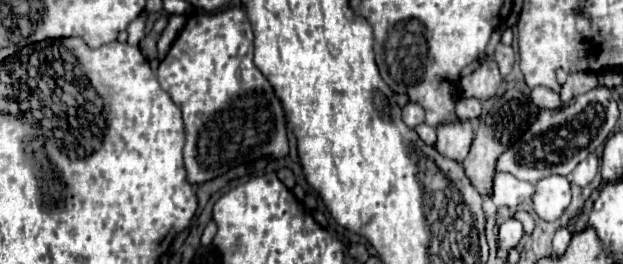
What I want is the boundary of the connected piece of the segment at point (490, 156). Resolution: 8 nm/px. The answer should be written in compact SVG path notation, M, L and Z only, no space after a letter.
M510 88L504 94L498 94L494 98L492 108L480 116L480 126L478 132L474 136L474 142L470 146L470 154L466 156L466 160L462 162L466 176L472 180L472 184L482 192L488 194L492 188L492 178L494 178L494 164L498 160L498 156L502 152L506 152L510 148L510 144L514 144L536 120L540 108L536 108L536 104L532 104L532 98L526 96L522 90L518 88Z

